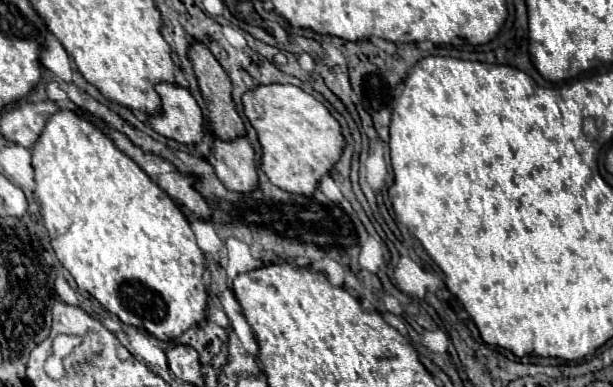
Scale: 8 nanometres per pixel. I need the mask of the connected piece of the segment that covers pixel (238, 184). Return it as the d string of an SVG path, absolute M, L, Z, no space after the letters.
M238 137L230 143L216 139L212 165L218 179L230 191L246 193L258 187L256 153L246 137Z

